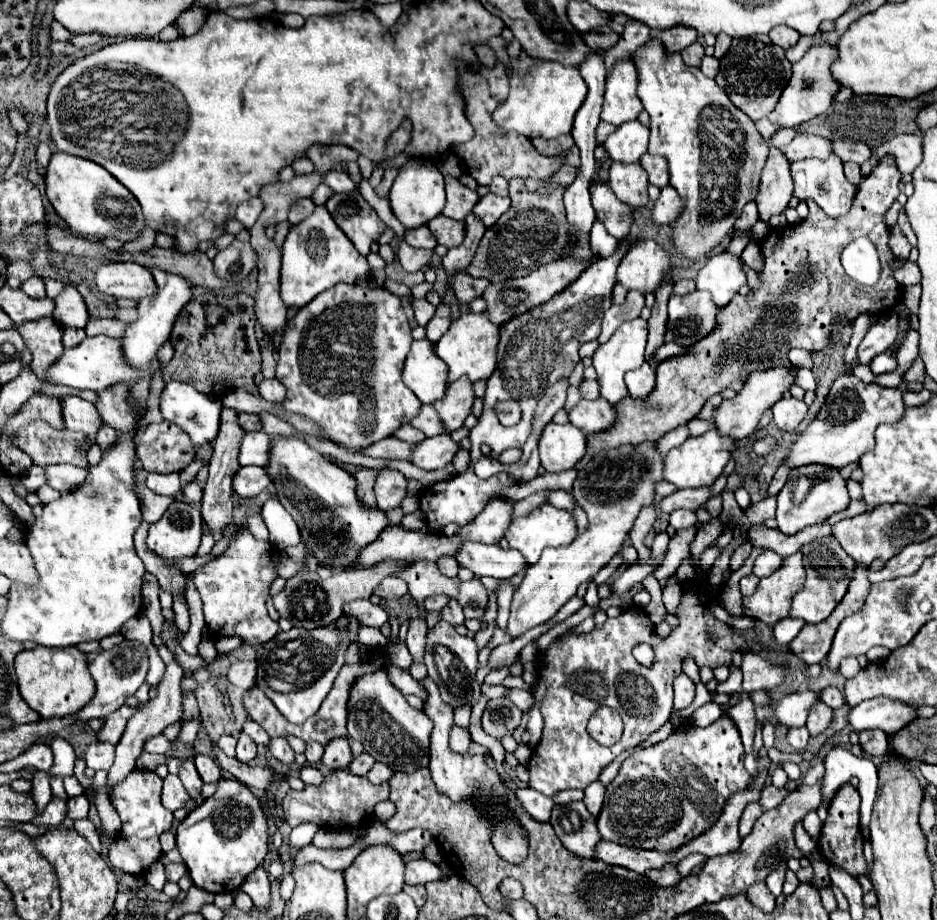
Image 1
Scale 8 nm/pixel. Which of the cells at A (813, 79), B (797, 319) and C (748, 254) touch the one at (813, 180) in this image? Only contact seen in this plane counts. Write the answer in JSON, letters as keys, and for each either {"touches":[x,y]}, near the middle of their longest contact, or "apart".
{"A":"apart","B":{"touches":[829,215]},"C":"apart"}

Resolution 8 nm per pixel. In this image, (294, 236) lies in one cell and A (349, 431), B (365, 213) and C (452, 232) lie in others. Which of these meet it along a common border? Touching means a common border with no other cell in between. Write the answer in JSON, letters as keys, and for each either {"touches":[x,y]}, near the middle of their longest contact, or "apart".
{"A":{"touches":[323,291]},"B":{"touches":[343,232]},"C":"apart"}

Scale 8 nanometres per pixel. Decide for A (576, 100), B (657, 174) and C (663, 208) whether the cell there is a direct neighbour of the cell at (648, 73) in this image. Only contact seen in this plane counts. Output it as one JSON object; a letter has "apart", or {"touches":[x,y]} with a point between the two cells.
{"A":"apart","B":{"touches":[666,161]},"C":{"touches":[681,201]}}

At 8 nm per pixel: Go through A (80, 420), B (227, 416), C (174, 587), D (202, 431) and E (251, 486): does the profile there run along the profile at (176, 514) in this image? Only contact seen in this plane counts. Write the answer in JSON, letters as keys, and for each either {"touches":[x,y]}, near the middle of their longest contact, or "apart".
{"A":"apart","B":{"touches":[201,517]},"C":{"touches":[148,546]},"D":"apart","E":"apart"}

